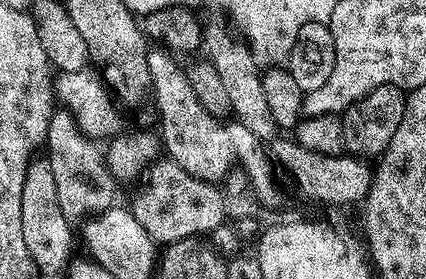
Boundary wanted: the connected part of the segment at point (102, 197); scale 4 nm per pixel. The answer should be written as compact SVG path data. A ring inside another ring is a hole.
M52 110L45 144L45 151L48 153L46 152L45 158L53 169L53 185L57 185L57 201L61 201L65 217L72 221L100 215L116 202L117 180L107 169L104 152L100 148L98 151L94 146L98 147L90 138L85 137L66 110Z

